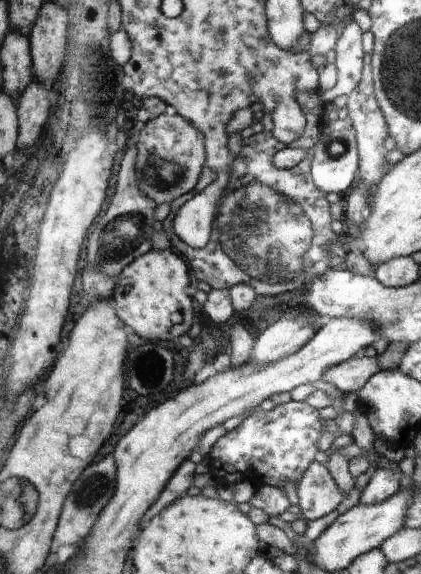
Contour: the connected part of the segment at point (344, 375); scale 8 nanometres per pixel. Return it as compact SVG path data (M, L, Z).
M357 354L346 363L331 367L325 372L322 380L335 386L344 396L359 392L366 382L380 371L377 358L378 355L375 358L368 358Z

